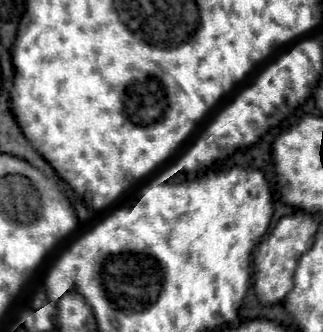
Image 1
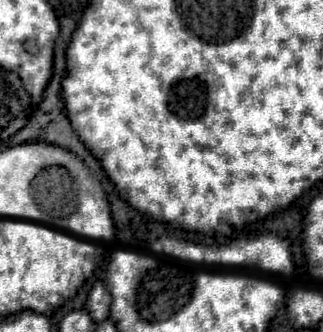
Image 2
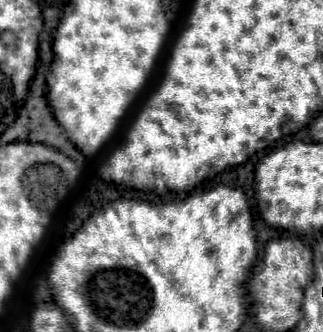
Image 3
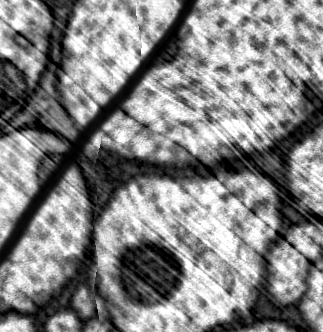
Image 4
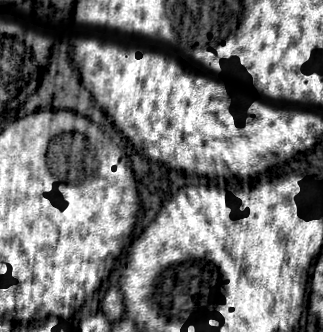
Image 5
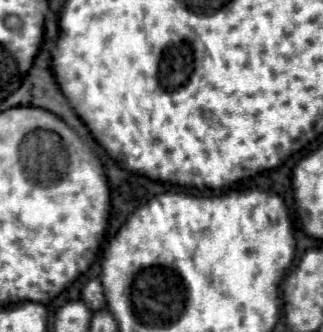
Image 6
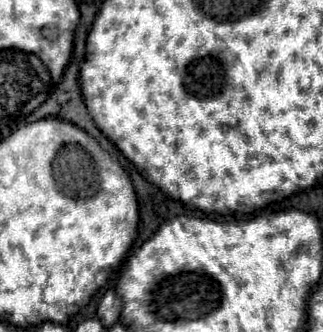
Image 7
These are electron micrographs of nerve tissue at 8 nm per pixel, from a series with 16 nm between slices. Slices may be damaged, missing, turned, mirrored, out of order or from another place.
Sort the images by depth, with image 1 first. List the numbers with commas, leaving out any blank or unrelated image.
1, 6, 3, 5, 4, 7, 2

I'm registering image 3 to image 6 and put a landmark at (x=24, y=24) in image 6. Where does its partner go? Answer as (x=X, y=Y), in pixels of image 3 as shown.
(x=18, y=39)

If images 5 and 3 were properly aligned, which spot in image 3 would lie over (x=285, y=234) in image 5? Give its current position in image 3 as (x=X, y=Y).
(x=214, y=246)

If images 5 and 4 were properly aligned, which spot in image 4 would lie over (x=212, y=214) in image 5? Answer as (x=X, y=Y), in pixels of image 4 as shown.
(x=163, y=202)

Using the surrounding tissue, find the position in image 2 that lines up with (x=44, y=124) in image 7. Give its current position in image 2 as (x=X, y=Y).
(x=23, y=149)

